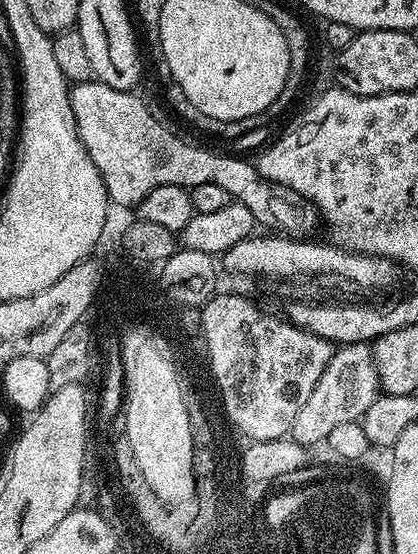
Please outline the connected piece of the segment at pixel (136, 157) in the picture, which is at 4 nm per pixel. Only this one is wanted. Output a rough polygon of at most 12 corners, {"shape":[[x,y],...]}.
{"shape":[[98,81],[70,93],[112,204],[157,185],[243,187],[256,221],[320,226],[301,193],[254,162],[178,139],[138,94]]}

